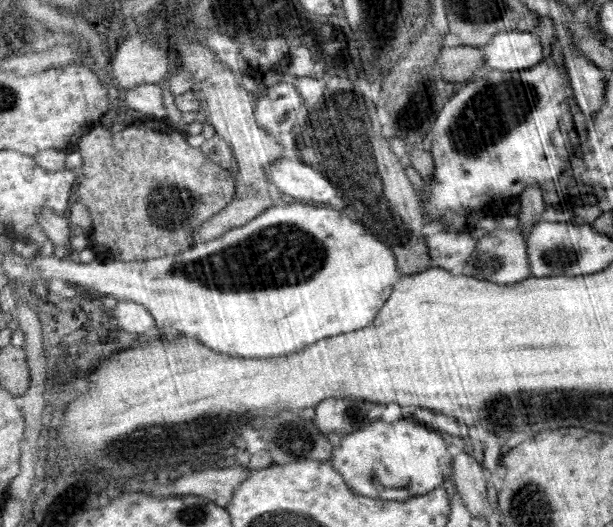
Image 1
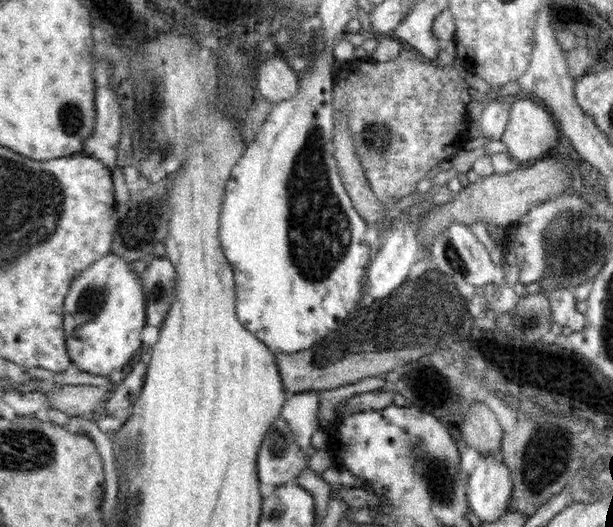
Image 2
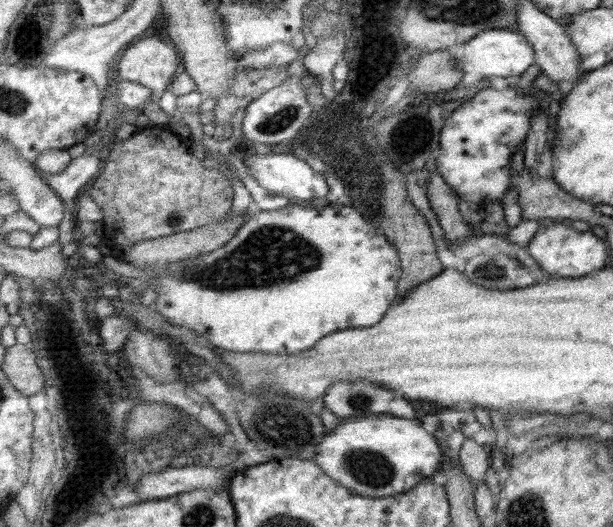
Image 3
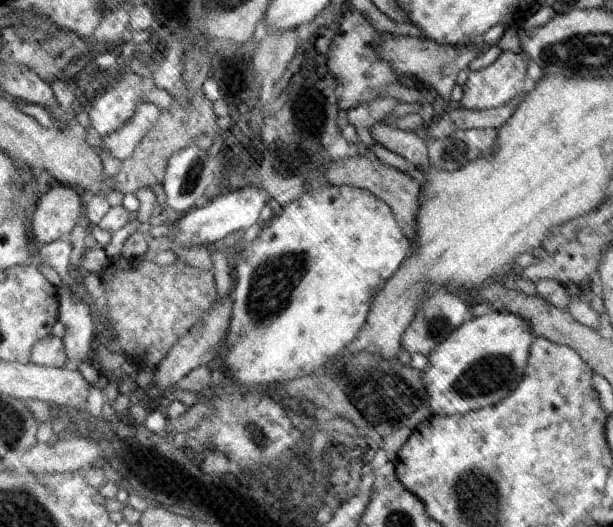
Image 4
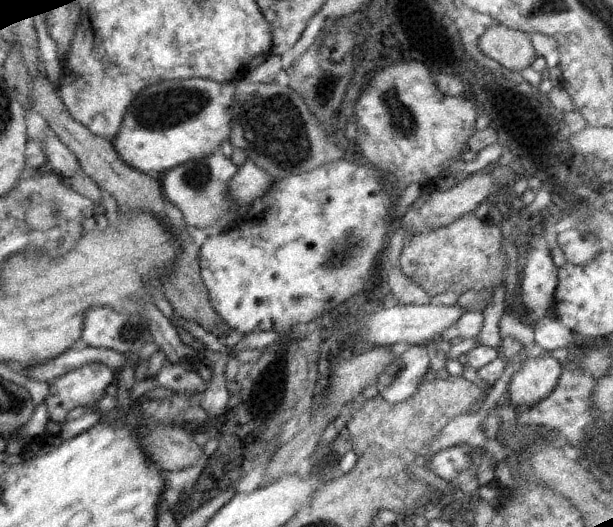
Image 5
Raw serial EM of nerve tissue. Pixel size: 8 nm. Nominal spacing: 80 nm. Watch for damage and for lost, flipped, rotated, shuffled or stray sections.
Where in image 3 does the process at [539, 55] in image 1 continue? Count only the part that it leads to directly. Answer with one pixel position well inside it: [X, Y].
[507, 54]

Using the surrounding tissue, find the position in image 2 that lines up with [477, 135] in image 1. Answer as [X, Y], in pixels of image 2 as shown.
[411, 450]

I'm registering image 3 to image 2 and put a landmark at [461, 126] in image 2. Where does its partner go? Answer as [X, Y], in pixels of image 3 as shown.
[150, 129]

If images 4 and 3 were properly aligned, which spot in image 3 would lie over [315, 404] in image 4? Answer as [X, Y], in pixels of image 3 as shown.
[221, 375]

